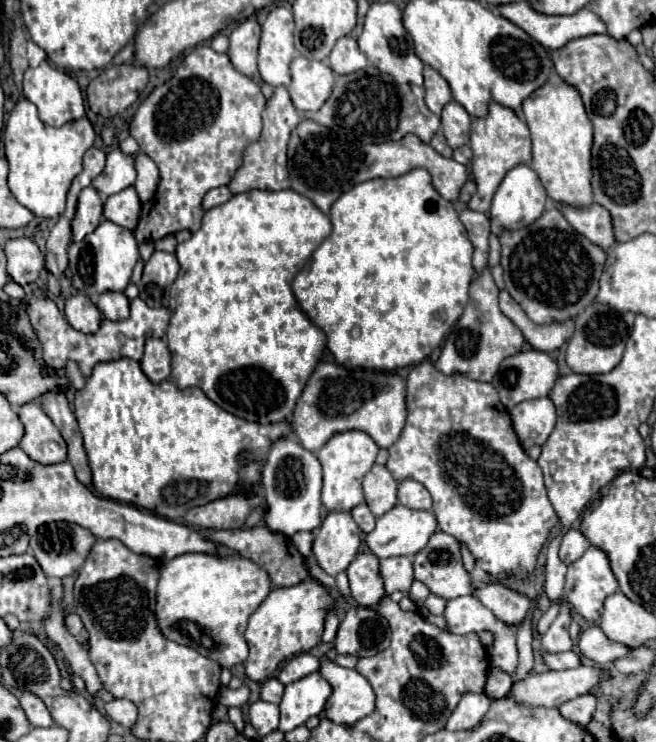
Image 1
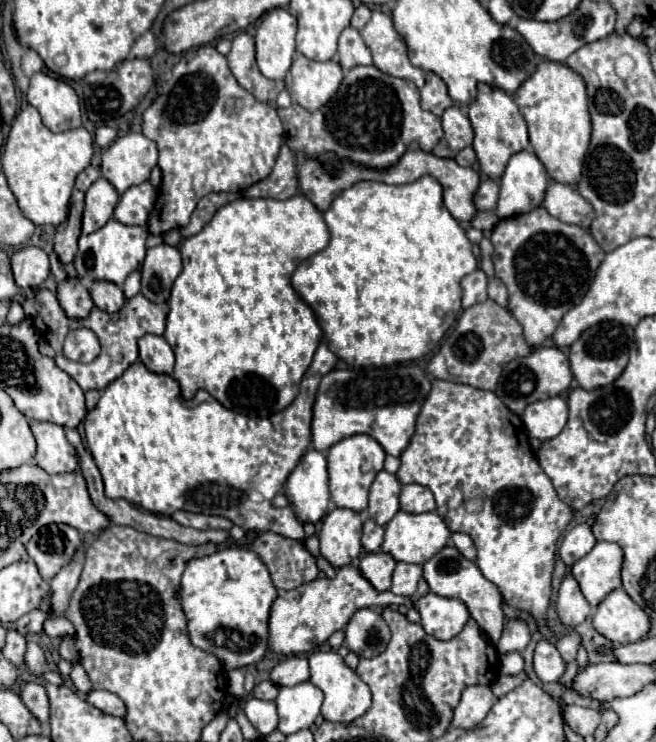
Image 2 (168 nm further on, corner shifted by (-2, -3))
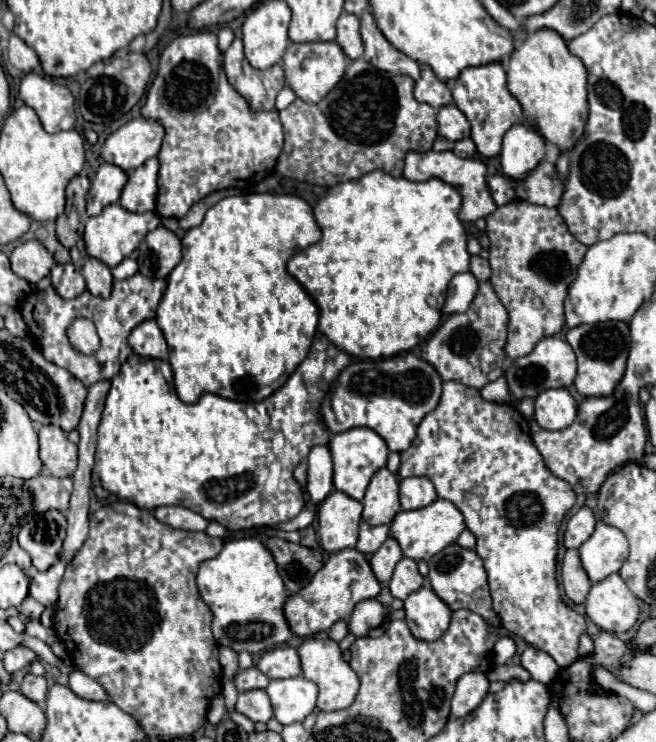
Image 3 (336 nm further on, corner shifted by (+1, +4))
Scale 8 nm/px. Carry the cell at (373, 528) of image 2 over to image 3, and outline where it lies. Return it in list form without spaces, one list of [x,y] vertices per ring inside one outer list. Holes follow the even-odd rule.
[[[360,522],[360,536],[356,550],[362,554],[374,554],[388,536],[390,536],[388,526],[368,526],[366,522]]]

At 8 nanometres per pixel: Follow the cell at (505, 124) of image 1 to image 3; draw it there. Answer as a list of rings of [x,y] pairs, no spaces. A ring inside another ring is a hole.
[[[490,62],[474,68],[466,68],[460,76],[452,82],[452,94],[456,106],[466,114],[472,126],[472,140],[478,152],[486,158],[498,156],[502,148],[504,134],[518,122],[522,122],[522,106],[510,94],[506,86],[506,72],[500,62]]]

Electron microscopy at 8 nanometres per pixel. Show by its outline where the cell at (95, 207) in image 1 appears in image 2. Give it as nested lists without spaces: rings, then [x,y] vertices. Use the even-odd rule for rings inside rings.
[[[103,177],[97,179],[85,193],[85,211],[83,211],[83,233],[89,235],[101,229],[113,215],[113,209],[119,201],[115,187]]]

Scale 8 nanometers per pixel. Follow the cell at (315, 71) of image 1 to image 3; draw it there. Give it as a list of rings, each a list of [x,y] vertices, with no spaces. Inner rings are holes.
[[[290,42],[284,52],[284,74],[286,84],[294,90],[294,94],[304,102],[322,100],[344,76],[346,70],[346,54],[338,48],[336,42],[310,42],[310,44],[294,44]]]

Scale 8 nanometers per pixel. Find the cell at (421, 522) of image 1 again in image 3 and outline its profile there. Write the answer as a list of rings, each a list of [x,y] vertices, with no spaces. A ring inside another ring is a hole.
[[[438,498],[430,506],[424,506],[420,510],[410,510],[410,512],[398,512],[394,522],[390,524],[390,536],[394,536],[404,552],[404,556],[412,560],[430,560],[434,554],[444,550],[446,546],[454,544],[456,538],[464,532],[464,516],[462,512],[450,502]]]

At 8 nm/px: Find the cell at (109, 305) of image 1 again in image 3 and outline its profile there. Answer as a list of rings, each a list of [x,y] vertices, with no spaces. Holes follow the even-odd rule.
[[[88,258],[86,264],[84,264],[84,268],[82,268],[82,274],[84,274],[84,280],[86,280],[88,290],[94,296],[100,296],[100,298],[108,298],[110,296],[114,278],[112,278],[110,268],[106,264],[102,264],[100,260]]]

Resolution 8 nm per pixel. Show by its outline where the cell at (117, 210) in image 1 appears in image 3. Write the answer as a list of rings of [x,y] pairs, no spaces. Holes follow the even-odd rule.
[[[150,158],[146,160],[146,164],[142,164],[142,168],[136,168],[130,178],[128,184],[122,190],[120,196],[120,204],[130,210],[130,212],[150,212],[154,210],[154,202],[158,196],[158,168],[160,162],[158,158]]]

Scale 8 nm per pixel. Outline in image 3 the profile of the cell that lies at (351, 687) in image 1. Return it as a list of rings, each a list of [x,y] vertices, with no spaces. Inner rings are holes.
[[[306,638],[298,648],[298,656],[302,660],[302,676],[306,680],[316,682],[318,686],[318,702],[316,702],[318,710],[324,710],[324,712],[342,710],[354,702],[360,682],[354,670],[350,668],[350,664],[344,662],[338,642],[330,638]]]

